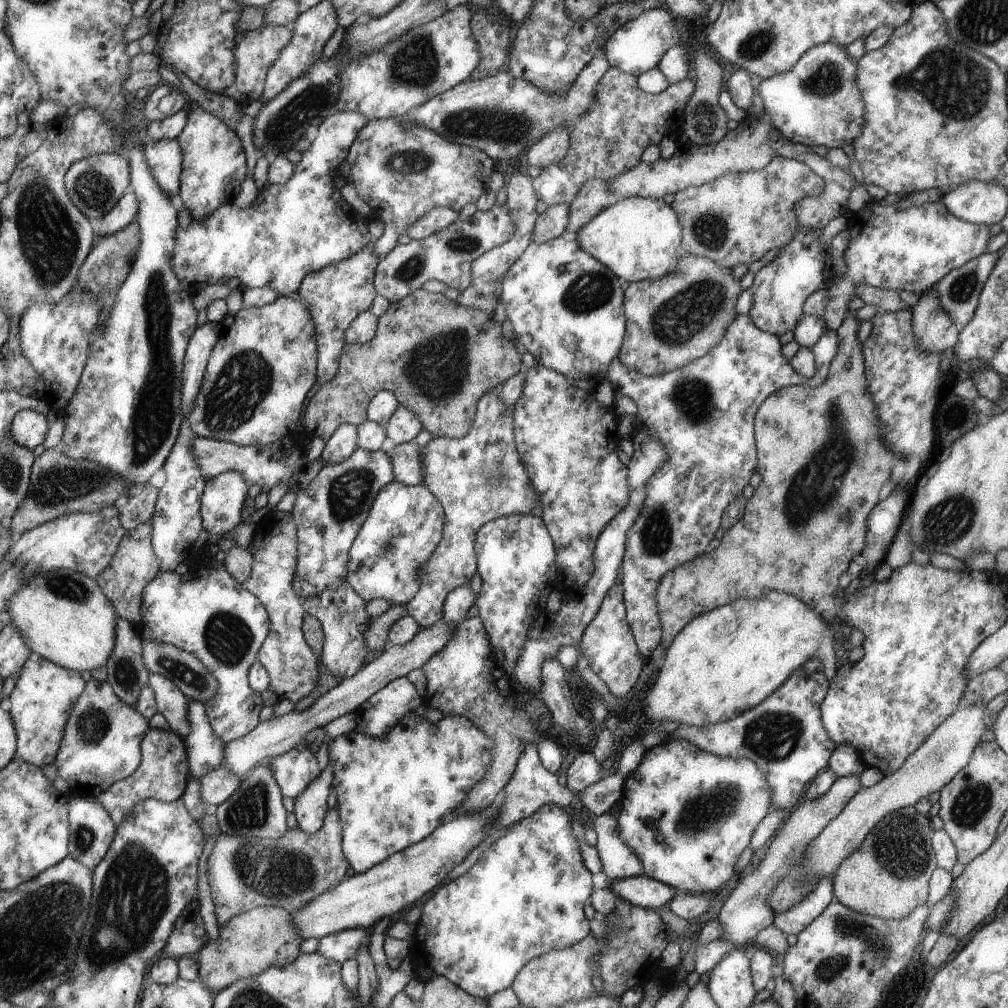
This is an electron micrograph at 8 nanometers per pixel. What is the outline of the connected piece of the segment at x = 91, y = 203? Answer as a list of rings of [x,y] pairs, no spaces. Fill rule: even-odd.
[[[98,154],[88,156],[74,164],[66,174],[65,188],[70,188],[70,196],[74,196],[74,204],[86,212],[88,218],[104,217],[112,208],[117,207],[124,195],[124,190],[130,184],[132,170],[128,168],[126,158],[120,154]]]

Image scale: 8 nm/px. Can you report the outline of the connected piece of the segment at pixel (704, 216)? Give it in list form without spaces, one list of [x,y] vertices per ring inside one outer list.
[[[774,158],[765,168],[749,172],[728,172],[709,184],[688,186],[676,192],[674,202],[670,204],[681,220],[684,230],[682,247],[685,254],[708,258],[722,265],[722,268],[736,268],[739,264],[751,265],[770,250],[780,249],[794,239],[798,230],[797,214],[794,212],[796,202],[804,197],[820,196],[824,192],[825,181],[817,176],[808,165],[801,161]]]

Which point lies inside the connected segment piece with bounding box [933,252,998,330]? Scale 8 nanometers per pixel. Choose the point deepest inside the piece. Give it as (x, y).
(959, 292)

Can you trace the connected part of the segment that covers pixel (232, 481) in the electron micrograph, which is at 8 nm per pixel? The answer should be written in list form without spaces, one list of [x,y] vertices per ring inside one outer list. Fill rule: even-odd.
[[[234,471],[208,479],[199,511],[204,531],[222,536],[242,523],[242,508],[250,487],[242,474]]]

